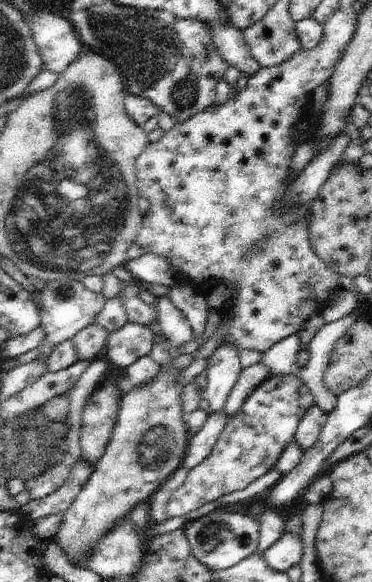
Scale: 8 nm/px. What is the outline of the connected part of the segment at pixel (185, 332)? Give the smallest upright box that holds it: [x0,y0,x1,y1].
[156,295,195,355]

